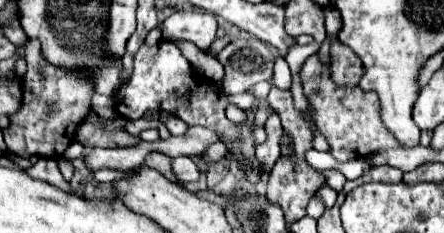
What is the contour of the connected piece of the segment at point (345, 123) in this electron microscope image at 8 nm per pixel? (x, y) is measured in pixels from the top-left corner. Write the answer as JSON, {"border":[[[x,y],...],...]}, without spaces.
{"border":[[[318,53],[310,55],[300,71],[304,95],[308,97],[310,109],[314,111],[314,123],[318,131],[330,141],[330,153],[338,159],[352,159],[372,155],[386,147],[400,147],[394,135],[384,127],[380,119],[380,103],[374,91],[362,91],[360,87],[340,87],[332,81],[330,65],[322,63]]]}

